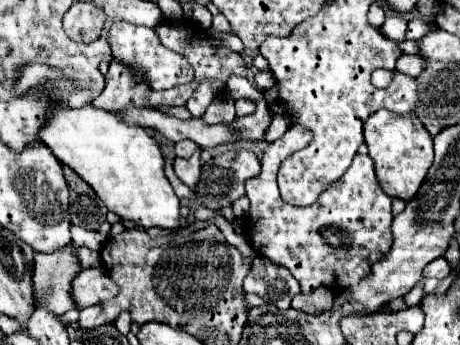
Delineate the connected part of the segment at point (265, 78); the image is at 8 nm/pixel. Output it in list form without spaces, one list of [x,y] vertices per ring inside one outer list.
[[[268,70],[268,71],[260,71],[256,76],[255,76],[255,83],[259,89],[262,90],[267,90],[273,87],[274,83],[276,81],[274,80],[273,74]]]

